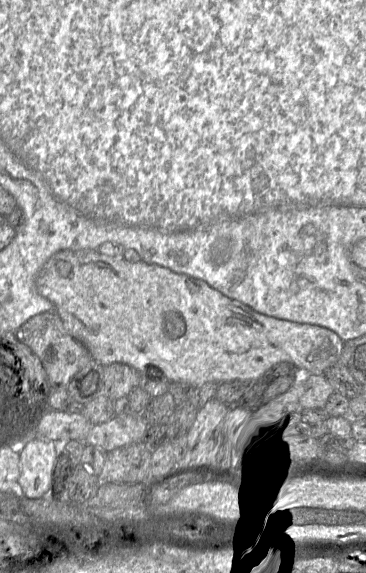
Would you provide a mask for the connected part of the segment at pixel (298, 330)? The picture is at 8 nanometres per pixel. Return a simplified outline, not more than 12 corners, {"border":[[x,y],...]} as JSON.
{"border":[[98,250],[36,279],[101,365],[192,387],[344,341],[201,279]]}

